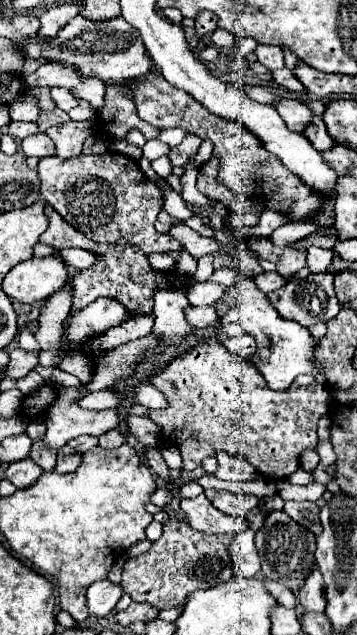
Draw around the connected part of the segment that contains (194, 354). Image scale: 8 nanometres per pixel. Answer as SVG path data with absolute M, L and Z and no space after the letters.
M215 338L199 344L185 356L173 360L165 370L157 372L151 378L151 384L167 396L169 408L151 410L149 418L161 428L161 436L165 440L179 444L177 448L181 450L185 470L195 470L201 466L203 458L215 456L215 450L225 450L231 456L247 454L249 462L265 478L287 478L299 468L301 454L317 446L317 422L329 412L329 392L325 386L319 386L313 376L297 377L291 388L285 392L269 390L263 376L251 362L241 362Z

